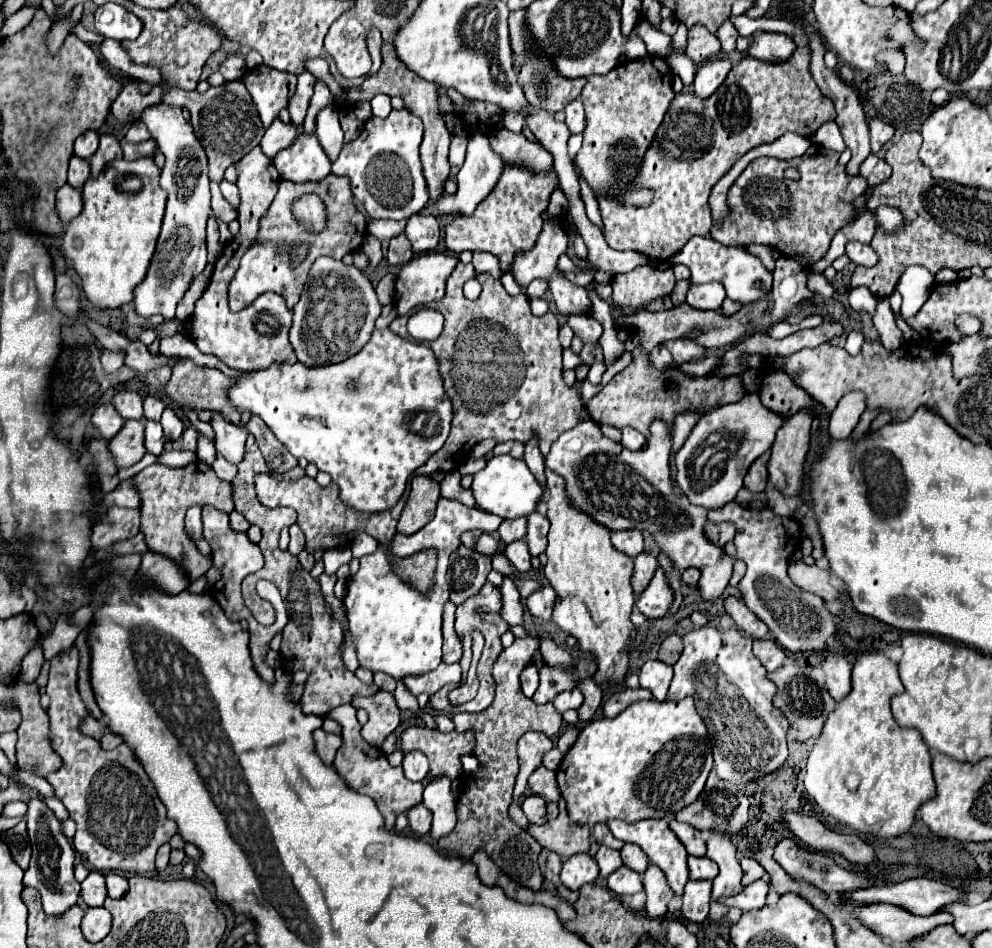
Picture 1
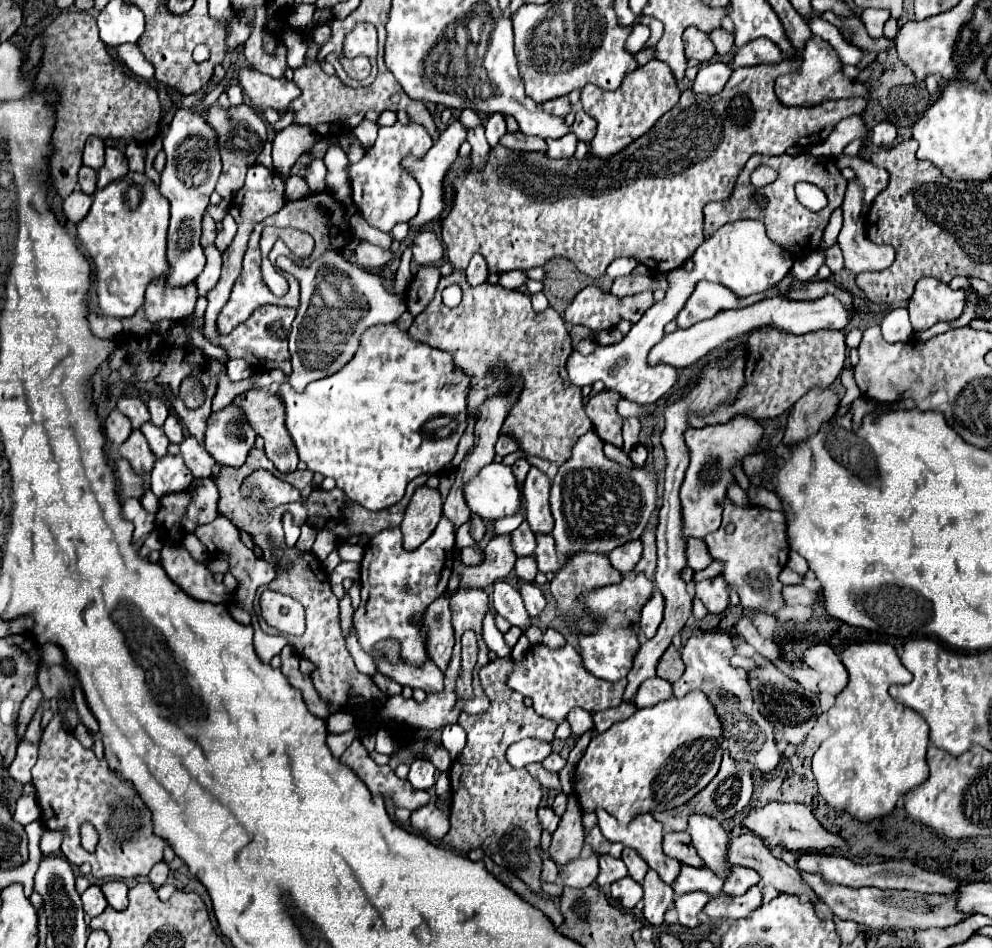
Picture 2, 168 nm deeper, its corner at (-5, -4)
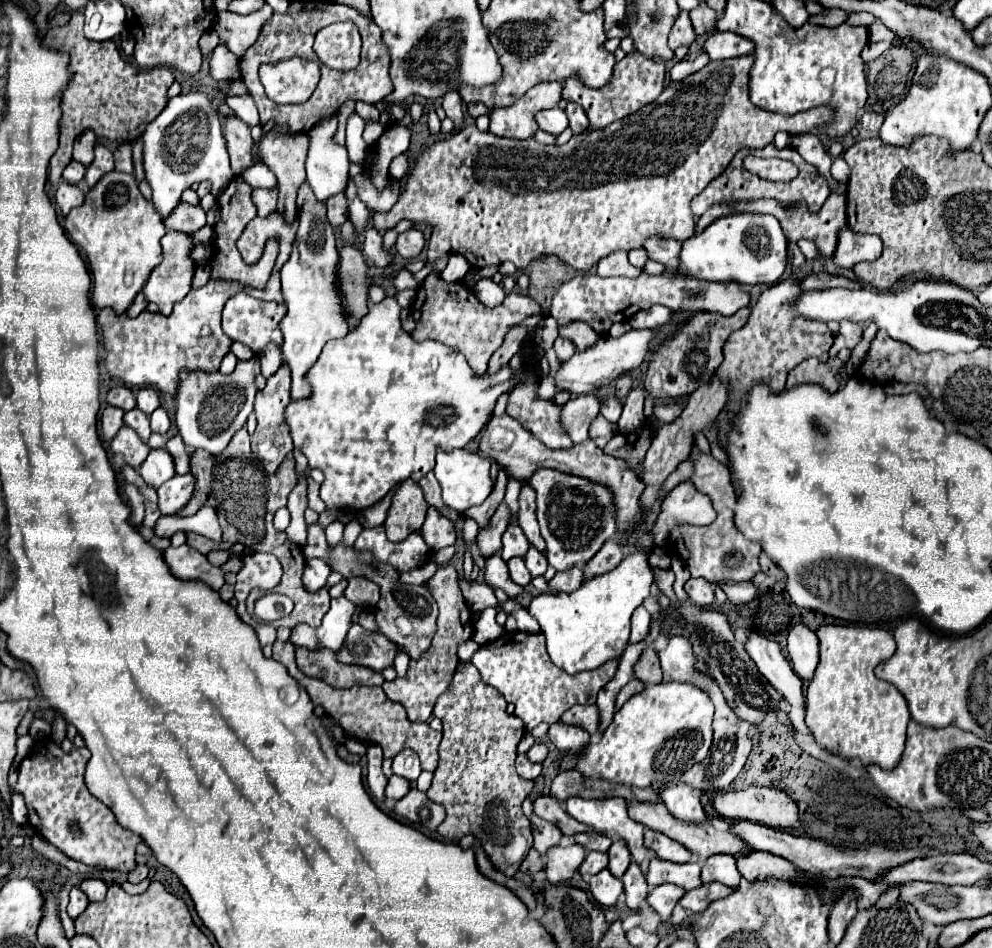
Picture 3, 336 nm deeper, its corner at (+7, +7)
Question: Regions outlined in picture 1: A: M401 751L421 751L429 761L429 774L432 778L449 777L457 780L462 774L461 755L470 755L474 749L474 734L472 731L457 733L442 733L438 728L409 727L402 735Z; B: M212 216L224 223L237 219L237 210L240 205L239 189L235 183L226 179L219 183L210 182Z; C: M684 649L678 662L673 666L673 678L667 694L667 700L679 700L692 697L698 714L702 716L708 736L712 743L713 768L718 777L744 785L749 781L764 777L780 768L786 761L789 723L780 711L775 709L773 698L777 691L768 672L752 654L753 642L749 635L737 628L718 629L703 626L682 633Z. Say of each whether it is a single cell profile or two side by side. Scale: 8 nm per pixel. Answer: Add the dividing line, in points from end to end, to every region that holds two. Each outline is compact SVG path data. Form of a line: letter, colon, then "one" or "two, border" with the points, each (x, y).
A: one
B: two, border (219, 184), (219, 191), (222, 196), (236, 210)
C: one

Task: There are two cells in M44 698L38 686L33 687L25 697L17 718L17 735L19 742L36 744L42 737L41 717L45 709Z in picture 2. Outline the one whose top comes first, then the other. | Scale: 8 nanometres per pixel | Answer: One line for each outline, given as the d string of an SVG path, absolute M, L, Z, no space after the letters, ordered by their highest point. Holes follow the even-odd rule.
M38 686L33 687L30 693L25 697L20 707L19 716L17 718L17 735L19 742L24 741L24 733L28 722L31 721L33 714L40 704L44 703L44 698Z
M40 704L38 709L36 709L31 721L27 724L24 733L24 741L36 744L40 737L42 737L43 729L41 727L41 717L44 709L45 705L43 704Z

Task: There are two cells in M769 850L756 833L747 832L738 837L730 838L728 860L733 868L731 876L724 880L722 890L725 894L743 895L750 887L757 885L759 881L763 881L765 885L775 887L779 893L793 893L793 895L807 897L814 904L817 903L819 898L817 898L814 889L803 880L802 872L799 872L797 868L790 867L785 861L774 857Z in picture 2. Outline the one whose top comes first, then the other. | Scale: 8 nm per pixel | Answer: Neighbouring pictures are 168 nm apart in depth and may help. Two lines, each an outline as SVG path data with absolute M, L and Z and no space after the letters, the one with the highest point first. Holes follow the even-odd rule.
M747 832L730 838L728 860L732 867L742 866L759 872L765 885L775 887L779 893L793 893L807 897L812 903L819 898L814 889L803 880L802 872L790 867L785 861L774 857L761 837Z
M734 866L731 876L724 880L722 890L726 895L743 895L750 887L757 885L761 881L761 875L755 869Z

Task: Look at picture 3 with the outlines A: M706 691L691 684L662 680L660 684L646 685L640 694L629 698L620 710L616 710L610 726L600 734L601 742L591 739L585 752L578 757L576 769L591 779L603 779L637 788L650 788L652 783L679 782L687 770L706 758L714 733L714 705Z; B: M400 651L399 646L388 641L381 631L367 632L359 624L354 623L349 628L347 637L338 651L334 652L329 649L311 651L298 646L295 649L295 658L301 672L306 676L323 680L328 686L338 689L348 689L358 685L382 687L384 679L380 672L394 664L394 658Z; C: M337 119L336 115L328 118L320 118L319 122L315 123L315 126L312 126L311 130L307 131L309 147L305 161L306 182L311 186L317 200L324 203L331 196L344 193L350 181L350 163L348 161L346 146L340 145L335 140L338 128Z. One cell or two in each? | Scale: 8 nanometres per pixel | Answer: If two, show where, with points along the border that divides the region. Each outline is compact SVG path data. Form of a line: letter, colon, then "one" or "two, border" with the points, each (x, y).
A: one
B: two, border (335, 652), (335, 658), (338, 661), (364, 665), (379, 673)
C: one

